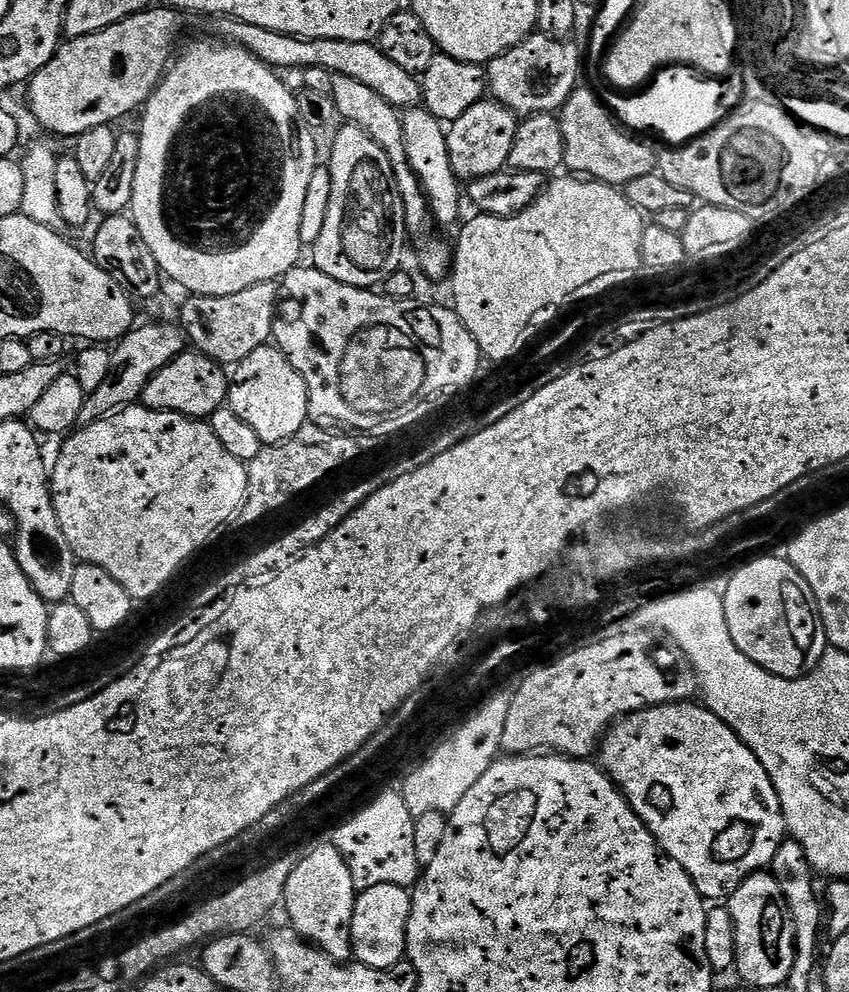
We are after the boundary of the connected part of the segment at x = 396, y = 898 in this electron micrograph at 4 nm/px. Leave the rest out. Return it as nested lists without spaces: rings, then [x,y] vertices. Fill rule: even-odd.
[[[370,886],[370,890],[359,893],[354,906],[354,918],[352,919],[352,950],[355,959],[365,964],[367,968],[386,970],[393,968],[395,964],[401,963],[406,956],[406,926],[408,915],[412,909],[412,898],[409,889],[402,886]]]

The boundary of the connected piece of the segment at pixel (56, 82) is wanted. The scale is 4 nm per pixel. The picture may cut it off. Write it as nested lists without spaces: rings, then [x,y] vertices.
[[[153,6],[145,12],[135,12],[130,18],[122,18],[122,22],[114,22],[114,26],[106,26],[106,30],[61,43],[49,64],[42,66],[27,85],[33,118],[56,136],[75,138],[94,126],[115,125],[116,120],[130,115],[135,108],[143,109],[173,59],[172,47],[180,36],[180,20],[181,13],[175,8]]]

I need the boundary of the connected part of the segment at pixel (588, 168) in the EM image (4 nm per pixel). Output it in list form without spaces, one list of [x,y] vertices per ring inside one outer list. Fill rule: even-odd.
[[[577,86],[558,113],[560,133],[564,139],[564,168],[577,177],[613,186],[629,184],[634,182],[634,178],[642,178],[642,174],[657,171],[657,153],[652,153],[642,141],[627,136],[632,134],[617,123],[605,101],[597,96],[590,89]]]

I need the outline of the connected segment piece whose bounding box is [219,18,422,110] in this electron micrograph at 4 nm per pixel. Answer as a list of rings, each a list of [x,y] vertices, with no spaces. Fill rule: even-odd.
[[[224,18],[219,21],[221,37],[227,38],[233,44],[239,44],[252,52],[264,64],[270,68],[278,69],[280,67],[302,67],[313,68],[314,66],[322,66],[326,70],[330,70],[333,76],[345,76],[346,78],[354,78],[357,82],[362,82],[362,86],[374,90],[374,94],[378,94],[378,98],[386,98],[386,102],[390,102],[390,106],[397,110],[407,110],[417,107],[422,100],[422,84],[417,77],[406,74],[406,70],[400,69],[395,62],[390,62],[390,58],[386,58],[386,54],[382,54],[382,50],[372,42],[338,42],[337,40],[303,40],[297,36],[287,36],[286,34],[278,34],[274,30],[262,30],[262,26],[250,26],[249,24],[241,24],[239,20]]]

